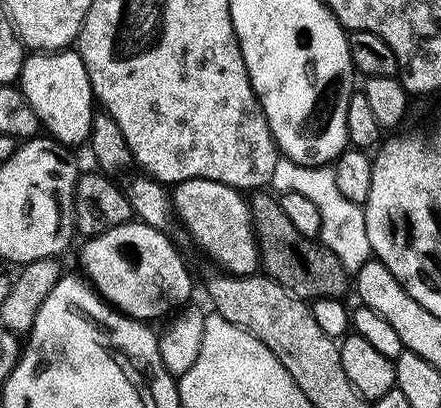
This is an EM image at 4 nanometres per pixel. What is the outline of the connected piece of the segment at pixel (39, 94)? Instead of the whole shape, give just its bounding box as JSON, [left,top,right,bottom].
[22,51,98,146]

